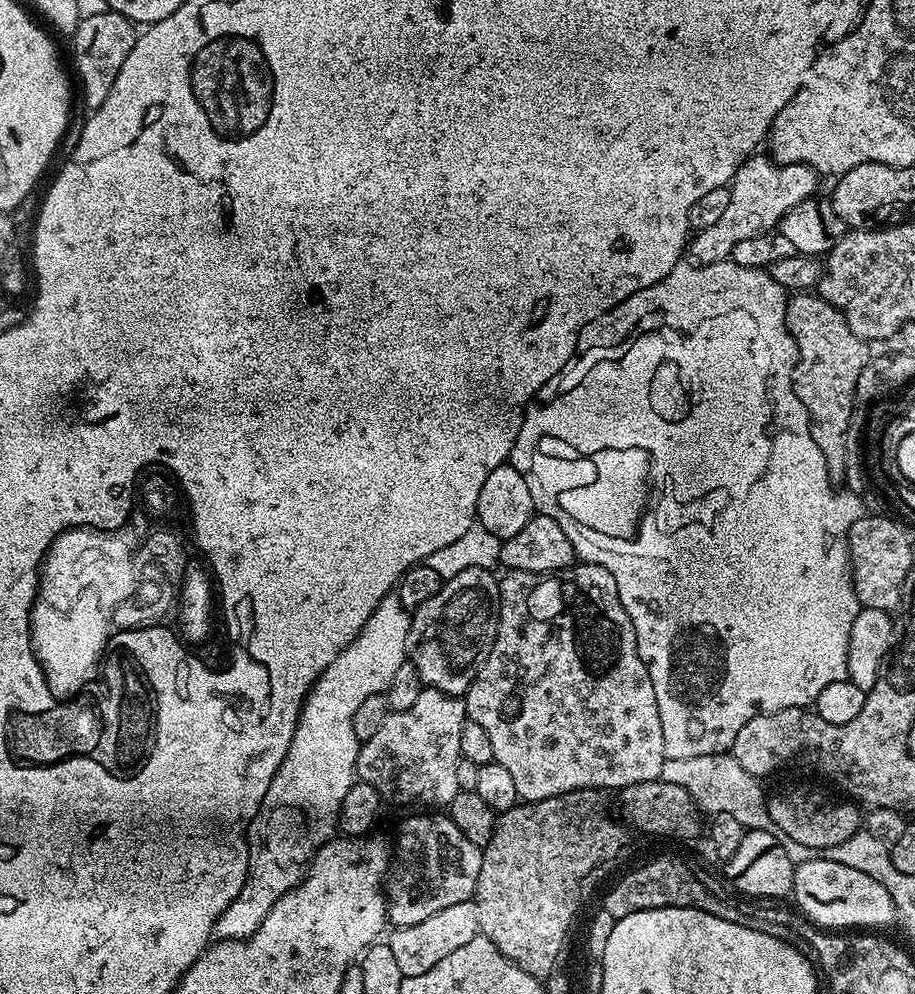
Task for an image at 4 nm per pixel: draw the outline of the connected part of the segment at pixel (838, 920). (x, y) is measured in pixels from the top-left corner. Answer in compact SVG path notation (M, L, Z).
M813 855L813 860L804 860L795 865L792 873L791 895L796 896L796 904L809 916L813 925L824 930L884 930L887 924L897 923L898 913L886 886L882 882L874 882L870 874L862 874L862 870L854 870L851 866L842 866L842 862L825 860L823 855Z

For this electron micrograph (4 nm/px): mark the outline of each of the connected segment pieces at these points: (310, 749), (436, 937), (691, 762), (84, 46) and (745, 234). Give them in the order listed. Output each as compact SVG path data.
M399 595L383 596L376 612L370 614L359 634L340 651L334 662L330 662L330 666L326 666L324 673L316 679L316 685L304 697L290 750L286 750L286 758L274 774L266 790L266 798L248 828L248 877L238 898L234 898L234 902L230 902L230 906L226 906L226 910L222 910L216 919L216 925L212 927L212 935L216 940L247 940L252 936L254 930L258 930L262 918L270 914L274 902L278 902L278 898L282 898L282 894L291 888L300 885L310 857L327 840L333 839L340 819L342 798L346 798L346 790L350 790L357 779L356 759L360 753L361 741L354 734L354 714L358 706L366 702L366 698L384 694L398 668L408 660L411 621L412 612L401 602Z
M475 899L457 902L455 906L446 906L446 910L438 910L438 914L430 914L430 918L418 922L418 926L393 927L391 932L386 943L390 946L390 950L394 950L394 958L397 960L399 968L402 969L404 977L426 974L426 970L438 966L438 962L442 962L442 958L454 954L454 950L466 946L466 942L481 935L478 906Z
M728 752L702 754L698 758L667 758L660 779L674 786L682 786L682 790L692 795L692 800L701 813L732 814L748 830L769 827L769 801L760 789L761 781L742 770L742 766L738 766L736 759Z
M111 10L81 19L70 43L76 55L76 72L80 75L80 88L84 91L84 104L88 110L98 109L102 102L106 102L106 94L110 94L114 78L118 78L118 70L122 70L122 62L126 62L130 50L134 50L137 35L137 25Z
M760 155L749 156L743 166L736 171L736 177L730 185L730 202L719 221L714 222L714 226L709 226L708 229L695 233L689 239L686 252L697 265L713 264L729 259L734 246L738 246L738 242L743 242L746 238L754 238L763 232L773 231L783 216L794 206L798 206L798 202L813 199L817 195L816 180L818 181L818 174L810 166L805 164L777 164L767 155L764 155L765 157Z

